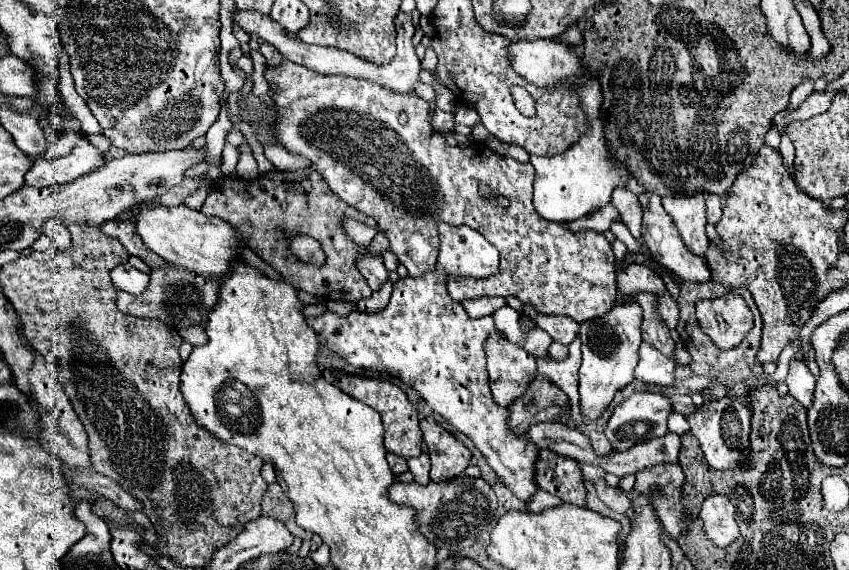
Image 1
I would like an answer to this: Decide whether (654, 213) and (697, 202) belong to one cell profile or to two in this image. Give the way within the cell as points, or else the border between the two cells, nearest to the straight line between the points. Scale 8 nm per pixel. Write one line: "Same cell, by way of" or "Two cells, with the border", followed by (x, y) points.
Two cells, with the border (661, 198), (662, 205), (666, 213), (672, 218), (674, 225), (676, 225), (677, 232), (680, 234), (684, 245), (694, 255), (705, 258)

